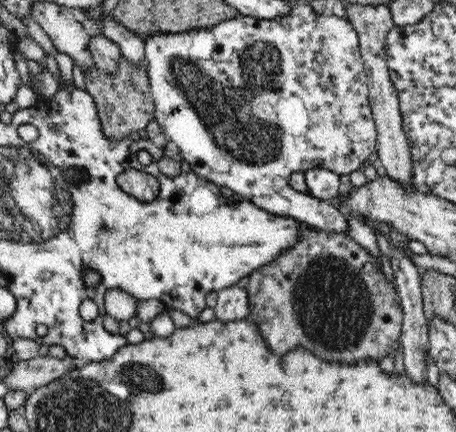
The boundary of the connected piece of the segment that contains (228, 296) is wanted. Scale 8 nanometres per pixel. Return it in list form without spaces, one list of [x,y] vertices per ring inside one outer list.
[[[235,284],[216,291],[215,319],[225,322],[247,320],[252,316],[247,291],[241,284]]]

